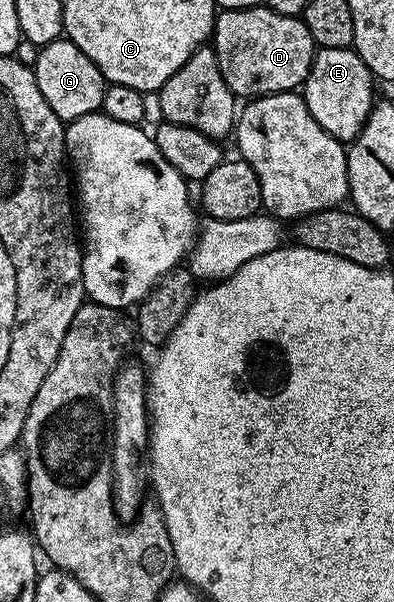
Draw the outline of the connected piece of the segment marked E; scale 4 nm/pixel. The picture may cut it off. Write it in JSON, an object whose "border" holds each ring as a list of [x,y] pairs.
{"border":[[[354,47],[319,48],[315,53],[307,79],[301,85],[301,95],[309,106],[309,114],[330,136],[341,142],[350,142],[371,116],[371,107],[377,99],[377,81],[369,66],[359,57]]]}

